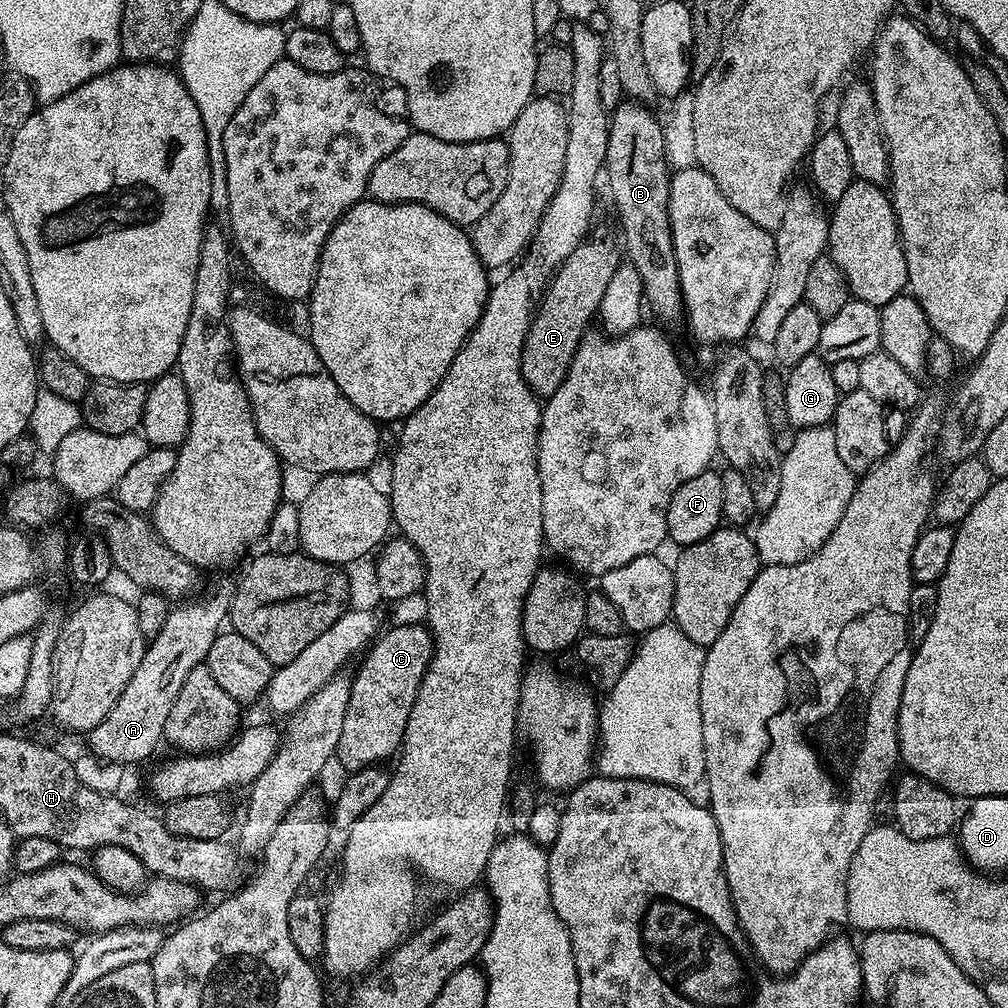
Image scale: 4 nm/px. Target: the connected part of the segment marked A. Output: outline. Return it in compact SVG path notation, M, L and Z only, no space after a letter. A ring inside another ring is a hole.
M231 583L220 584L201 600L188 598L173 607L176 609L165 618L156 637L147 641L142 662L138 662L134 678L126 682L126 690L122 690L118 702L114 702L114 710L87 733L86 740L92 747L93 757L119 766L136 764L146 759L159 746L160 740L162 744L166 718L170 718L174 698L178 698L186 674L207 661L214 638L220 635L229 619L233 591Z

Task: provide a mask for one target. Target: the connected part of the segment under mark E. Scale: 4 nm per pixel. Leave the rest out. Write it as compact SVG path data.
M602 238L591 240L576 247L574 253L557 268L527 331L520 373L537 397L552 396L564 380L577 347L585 339L588 321L591 318L593 321L597 315L606 287L622 262L619 249L616 250L612 243Z

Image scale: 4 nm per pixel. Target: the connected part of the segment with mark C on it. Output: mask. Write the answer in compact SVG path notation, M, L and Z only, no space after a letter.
M423 623L420 624L400 624L389 632L381 631L363 653L356 676L351 677L350 702L346 706L346 718L342 721L342 738L338 738L336 747L338 760L348 770L379 765L387 756L395 757L404 743L404 731L410 718L410 710L414 706L414 698L418 698L422 678L426 674L428 663L432 661L432 633Z

